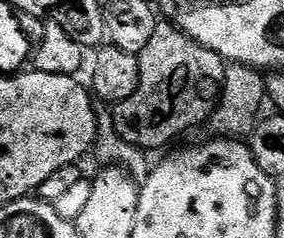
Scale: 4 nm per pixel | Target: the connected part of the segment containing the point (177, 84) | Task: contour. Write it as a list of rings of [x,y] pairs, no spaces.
[[[160,23],[156,31],[152,31],[148,47],[144,47],[137,58],[140,63],[138,89],[112,109],[115,130],[129,144],[143,151],[162,149],[193,125],[213,118],[222,100],[227,67],[227,62],[216,51],[193,41],[177,24]]]

